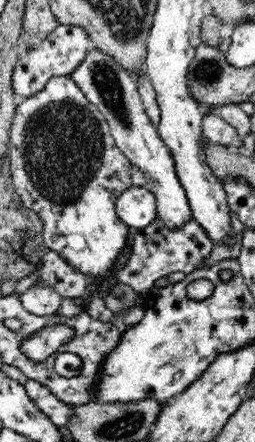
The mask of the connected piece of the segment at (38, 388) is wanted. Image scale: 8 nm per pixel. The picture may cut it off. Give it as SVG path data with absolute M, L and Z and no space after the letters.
M30 380L25 383L28 397L33 399L33 403L39 411L48 416L52 424L56 426L66 426L70 417L74 415L72 405L60 401L47 387L40 382Z

